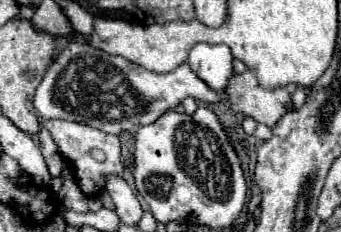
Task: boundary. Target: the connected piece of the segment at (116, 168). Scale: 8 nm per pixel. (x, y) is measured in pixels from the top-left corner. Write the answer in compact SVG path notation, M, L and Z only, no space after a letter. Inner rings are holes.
M62 119L43 120L41 124L50 131L50 135L52 135L52 139L56 143L59 152L74 165L74 177L78 179L76 183L78 183L78 187L82 189L84 195L98 197L104 191L108 175L122 177L124 167L122 167L122 159L120 159L120 139L116 135L108 135L108 133L100 131L100 129L92 129L88 125L72 123L72 121L62 121ZM96 149L106 153L106 161L104 163L98 163L90 155Z

